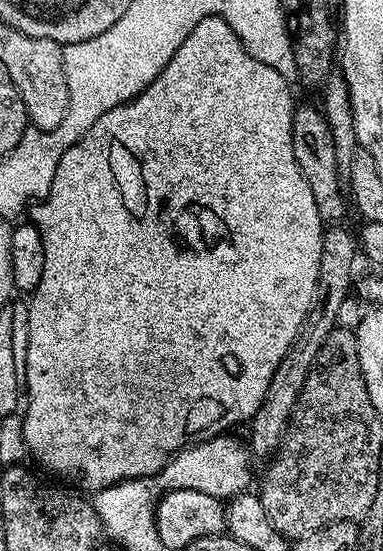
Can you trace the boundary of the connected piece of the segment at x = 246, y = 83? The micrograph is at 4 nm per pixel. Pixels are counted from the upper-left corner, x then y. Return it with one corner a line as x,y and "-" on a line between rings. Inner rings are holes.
205,17
200,19
200,23
196,23
196,27
192,27
188,39
184,39
184,43
180,43
180,47
176,47
176,55
172,55
172,59
168,59
164,71
160,71
160,75
156,75
156,79
152,79
152,83
148,83
148,87
144,87
144,91
140,91
140,95
136,95
122,105
112,107
112,111
104,111
104,115
100,115
100,119
96,119
96,123
92,123
89,131
75,145
68,147
68,151
64,151
64,155
56,167
56,175
52,175
52,187
48,191
48,195
33,206
32,223
40,231
40,239
44,243
44,275
40,275
40,283
28,297
30,306
28,311
29,340
24,374
26,396
24,411
26,409
26,413
24,412
22,417
27,454
31,458
34,456
47,469
47,471
45,470
47,474
55,473
55,475
50,475
57,478
59,482
93,495
102,489
107,489
109,485
118,485
122,481
130,481
134,477
151,477
152,474
159,473
166,466
166,462
187,444
186,429
190,432
189,440
191,442
206,441
209,437
216,437
233,430
230,428
237,421
249,422
256,415
256,411
260,411
260,407
264,403
264,395
268,391
268,383
272,383
272,375
276,375
276,367
280,367
280,359
284,359
284,355
288,355
288,347
292,347
292,343
308,315
308,307
312,307
312,295
316,291
316,279
320,275
320,251
322,250
324,223
320,219
320,211
316,211
316,199
312,199
312,187
308,187
308,179
304,179
304,175
296,163
296,155
292,151
292,119
296,100
294,101
293,95
290,94
290,88
292,88
291,82
286,81
284,75
280,75
280,71
272,71
272,67
268,67
268,63
260,63
260,59
256,59
247,51
244,43
240,43
236,31
232,31
232,27
228,27
228,23
223,17

